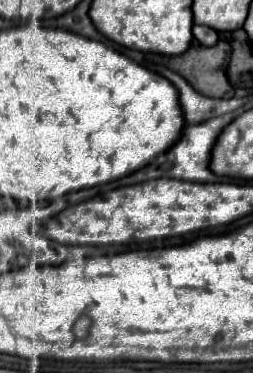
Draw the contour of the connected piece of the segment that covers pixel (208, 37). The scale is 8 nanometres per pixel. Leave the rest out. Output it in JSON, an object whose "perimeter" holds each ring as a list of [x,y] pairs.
{"perimeter":[[[195,25],[193,27],[193,35],[195,39],[205,45],[205,47],[213,47],[217,43],[217,31],[211,27],[203,27],[203,25]]]}

